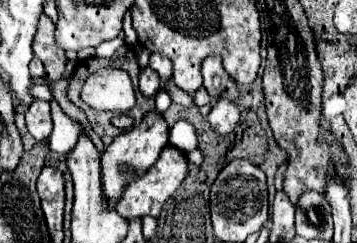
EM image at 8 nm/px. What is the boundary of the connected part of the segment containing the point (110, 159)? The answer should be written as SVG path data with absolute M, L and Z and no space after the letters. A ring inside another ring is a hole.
M155 108L155 110L149 110L145 114L145 118L141 120L141 124L125 130L123 134L115 136L113 142L105 148L105 152L101 154L101 168L103 168L103 188L105 188L105 198L109 202L109 206L113 208L117 198L121 196L123 192L123 186L127 184L127 180L119 174L119 164L127 164L129 168L137 170L139 174L145 172L151 164L155 164L155 160L159 158L159 152L167 146L167 134L169 134L169 128L167 128L167 122L163 118L163 114Z

